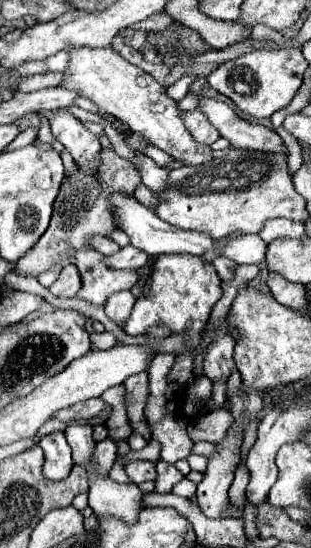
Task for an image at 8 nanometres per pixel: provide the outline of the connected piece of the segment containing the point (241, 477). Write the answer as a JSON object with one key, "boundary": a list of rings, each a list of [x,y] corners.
{"boundary":[[[244,458],[240,460],[238,464],[238,470],[236,470],[236,478],[230,486],[230,502],[238,508],[242,508],[246,504],[246,498],[244,498],[244,490],[246,490],[246,484],[248,484],[248,470],[246,470],[246,464],[244,464]]]}

